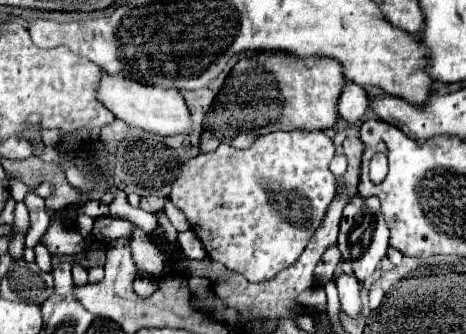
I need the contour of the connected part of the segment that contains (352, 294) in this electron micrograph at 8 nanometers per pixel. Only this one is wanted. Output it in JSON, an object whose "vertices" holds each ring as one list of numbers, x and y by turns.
{"vertices":[[341,274,337,280,337,290,339,290,339,300,341,300,341,310,351,316,357,318,361,314,361,290,359,290,359,282,355,276,347,276]]}

